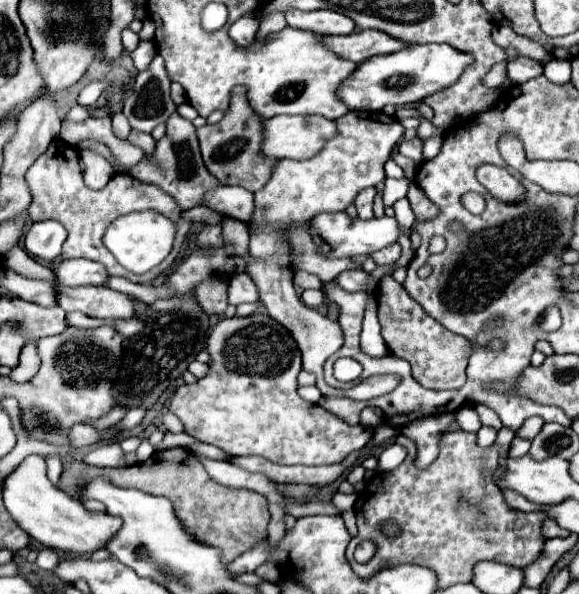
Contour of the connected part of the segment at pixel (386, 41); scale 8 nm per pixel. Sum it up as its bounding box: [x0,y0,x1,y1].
[321,29,409,63]

